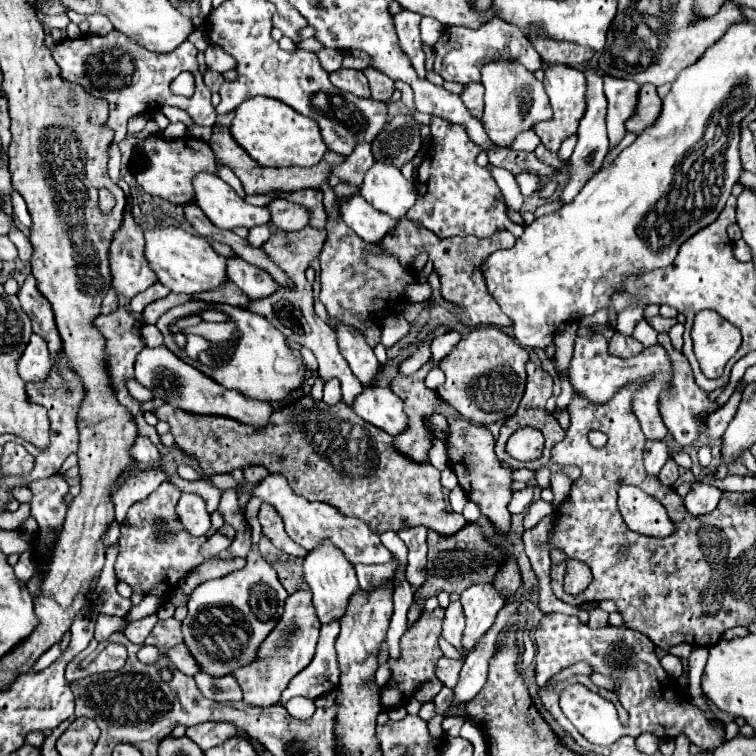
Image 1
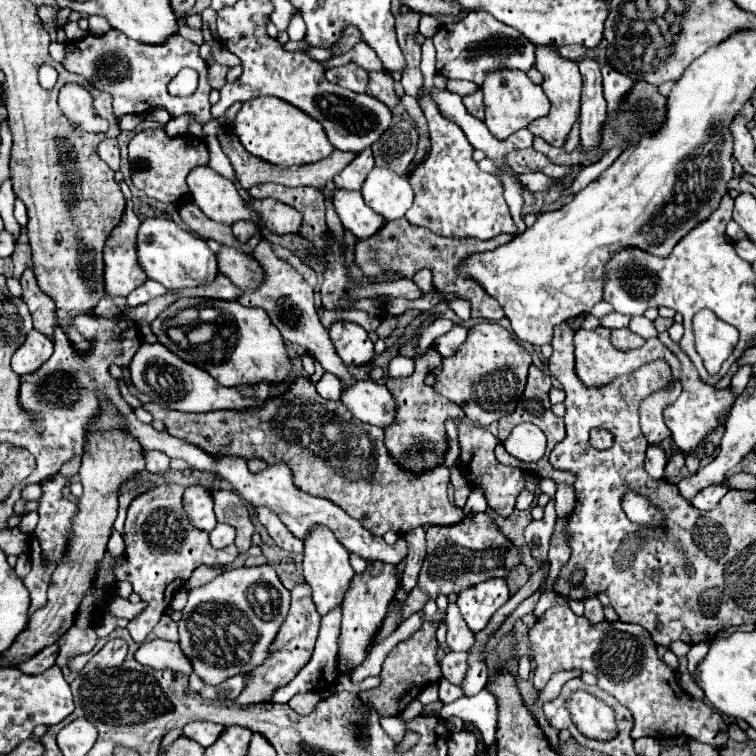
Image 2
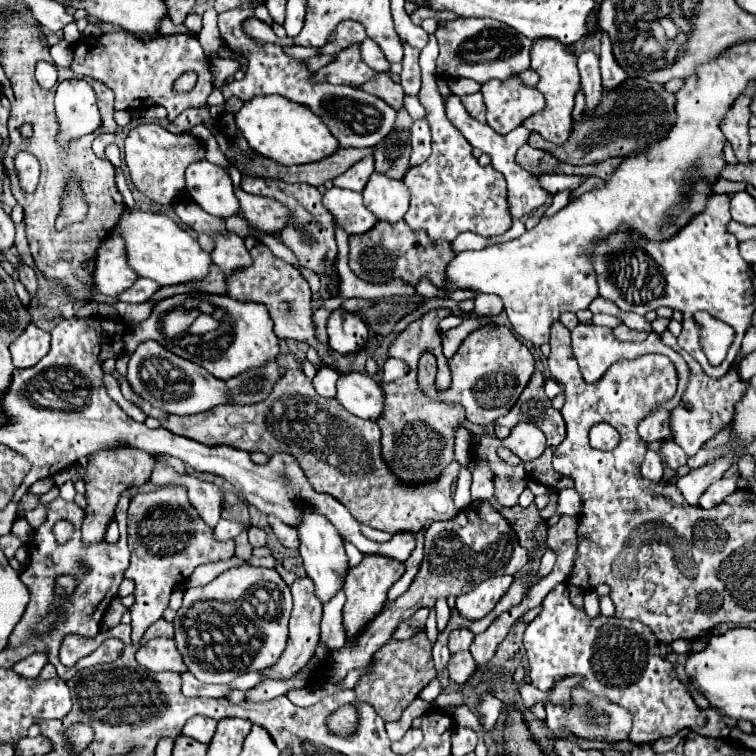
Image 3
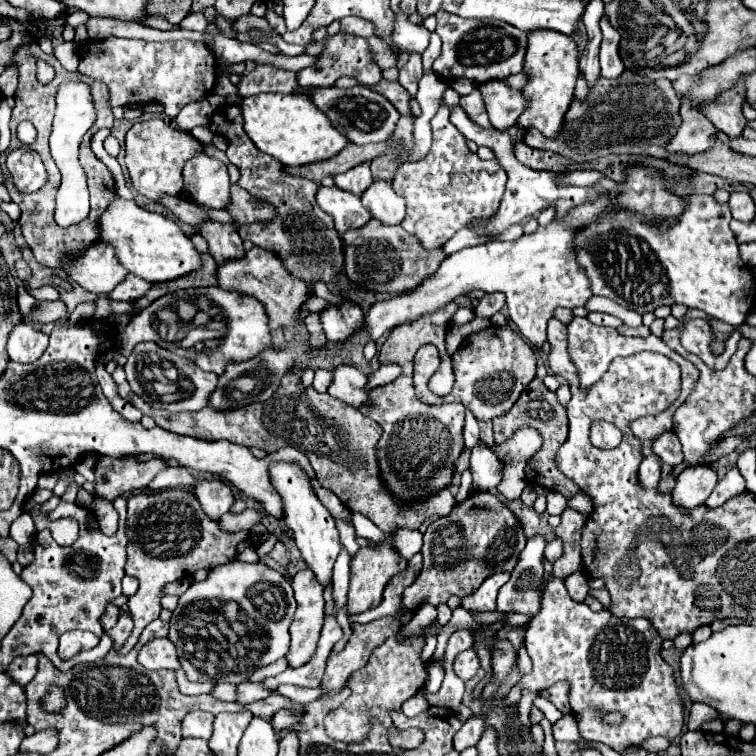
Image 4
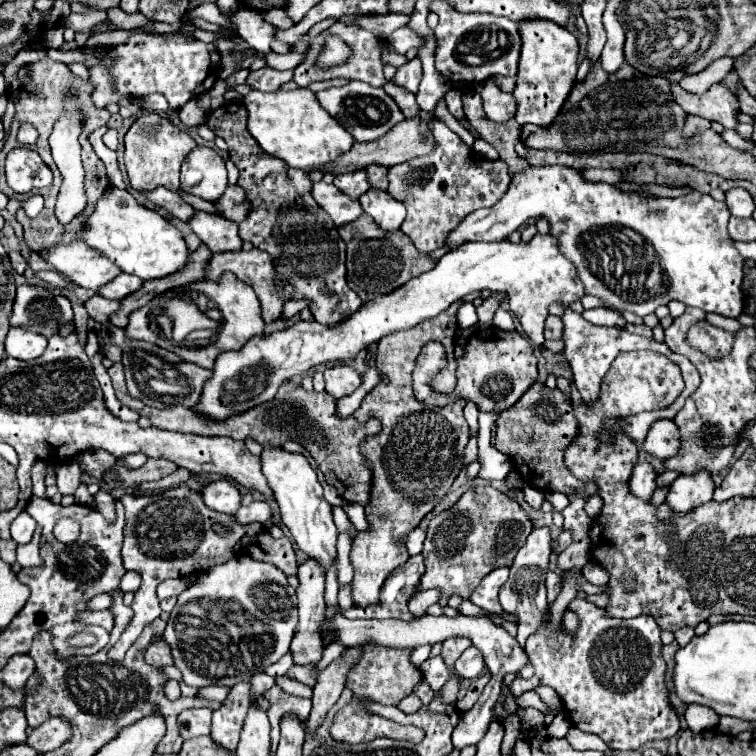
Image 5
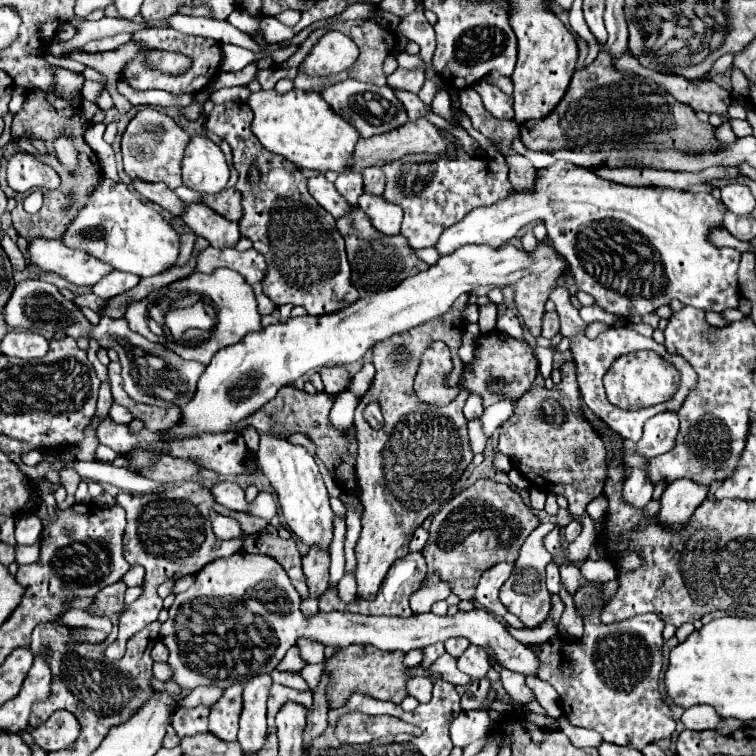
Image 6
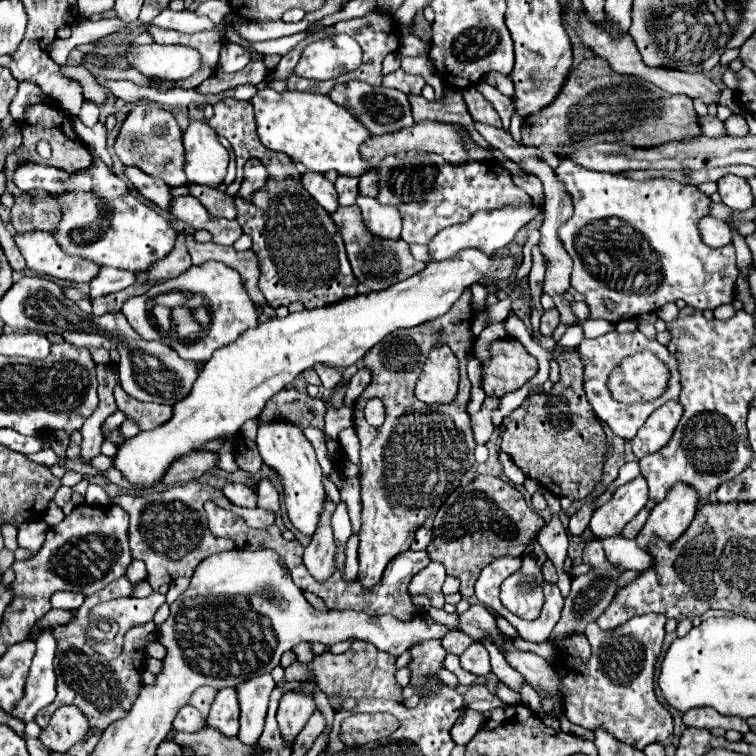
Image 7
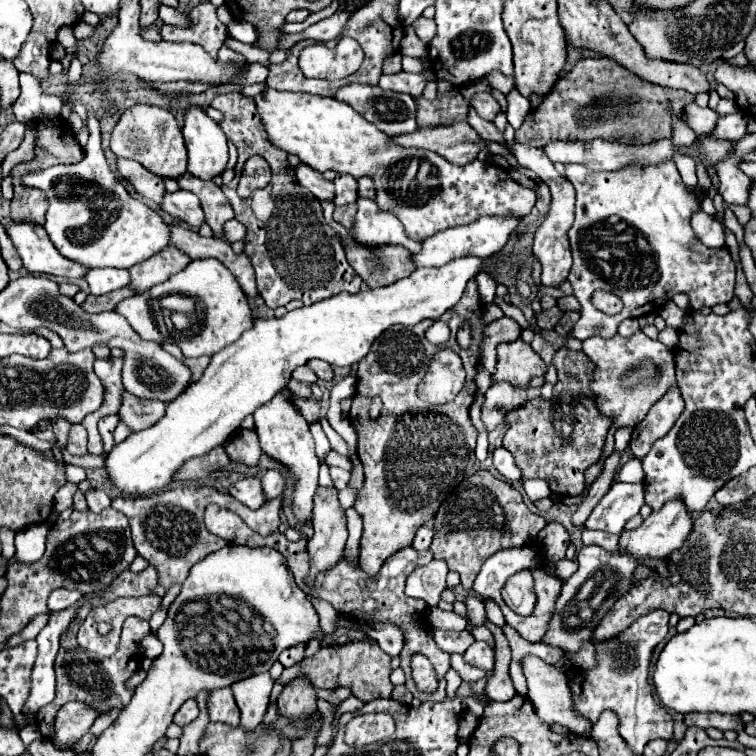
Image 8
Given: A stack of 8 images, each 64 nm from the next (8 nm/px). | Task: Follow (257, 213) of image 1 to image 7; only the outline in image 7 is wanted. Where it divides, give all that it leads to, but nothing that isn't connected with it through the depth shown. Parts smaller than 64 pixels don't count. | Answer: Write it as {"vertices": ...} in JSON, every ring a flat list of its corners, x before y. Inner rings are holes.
{"vertices":[[204,120,190,122,184,132,186,162,184,172,188,184,200,184,216,188,226,178,228,152,218,142,218,134]]}

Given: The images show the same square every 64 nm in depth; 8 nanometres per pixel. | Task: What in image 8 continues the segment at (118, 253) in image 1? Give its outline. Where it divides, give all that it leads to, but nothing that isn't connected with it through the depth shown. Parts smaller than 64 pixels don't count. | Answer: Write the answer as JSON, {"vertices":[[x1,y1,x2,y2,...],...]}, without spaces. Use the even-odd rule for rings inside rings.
{"vertices":[[10,222,6,230,24,262,24,268,32,274,38,272,62,278,84,278,84,272,90,270,60,256,42,226,36,226,32,222]]}

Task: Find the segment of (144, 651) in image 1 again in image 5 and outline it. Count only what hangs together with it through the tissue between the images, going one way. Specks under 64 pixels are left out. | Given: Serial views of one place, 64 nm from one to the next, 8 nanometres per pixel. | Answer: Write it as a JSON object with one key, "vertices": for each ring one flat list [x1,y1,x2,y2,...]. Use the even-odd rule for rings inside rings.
{"vertices":[[156,638,144,652,144,662,154,666,154,668,162,668,162,666,172,666,172,652,170,646,166,644,164,638]]}

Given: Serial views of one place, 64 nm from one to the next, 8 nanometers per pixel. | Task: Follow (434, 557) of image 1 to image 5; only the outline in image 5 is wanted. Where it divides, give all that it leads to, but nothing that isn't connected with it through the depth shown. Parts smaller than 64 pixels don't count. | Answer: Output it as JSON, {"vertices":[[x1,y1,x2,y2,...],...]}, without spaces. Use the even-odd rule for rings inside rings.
{"vertices":[[492,486,468,488,450,510,430,520,422,550,426,572,416,592,438,588,440,606,446,606,452,594,460,594,468,600,486,574,502,566,512,566,516,552,524,546,530,532,532,524,526,512,506,494,500,494],[362,646,346,648,340,658,336,658,330,666,326,666,318,674,318,684,314,686,314,696,312,696,314,706,312,706,310,718,306,720,310,730,316,730,322,724,322,718,326,716,328,708,332,708,336,704,336,700,340,698,340,694,344,690,346,674,350,672,350,668,354,668,358,664,360,656,362,656]]}

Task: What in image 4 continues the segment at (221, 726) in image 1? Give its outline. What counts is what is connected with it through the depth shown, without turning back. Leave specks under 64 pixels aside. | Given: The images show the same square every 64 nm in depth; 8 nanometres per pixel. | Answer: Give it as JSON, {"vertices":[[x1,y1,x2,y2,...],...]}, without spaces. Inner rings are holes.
{"vertices":[[194,710,182,722,182,736,208,740,212,736,212,722,214,722,214,716,210,712]]}

